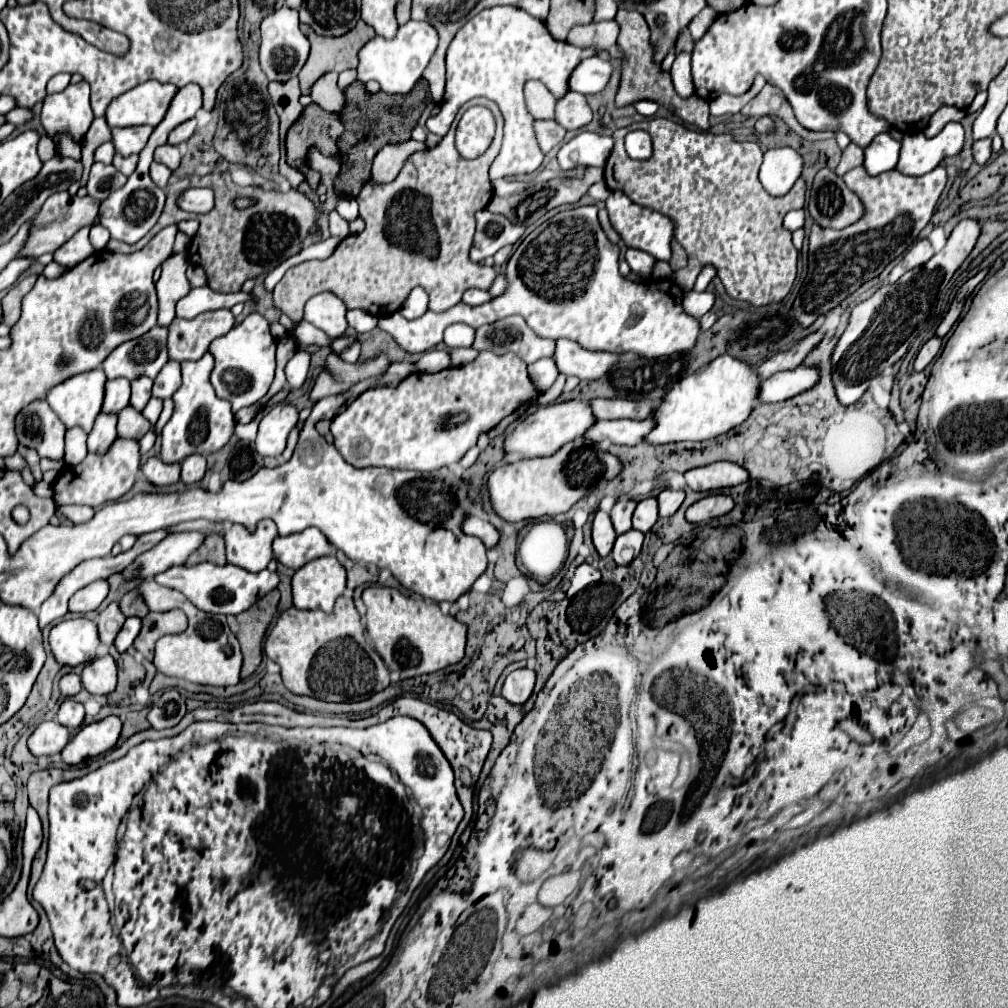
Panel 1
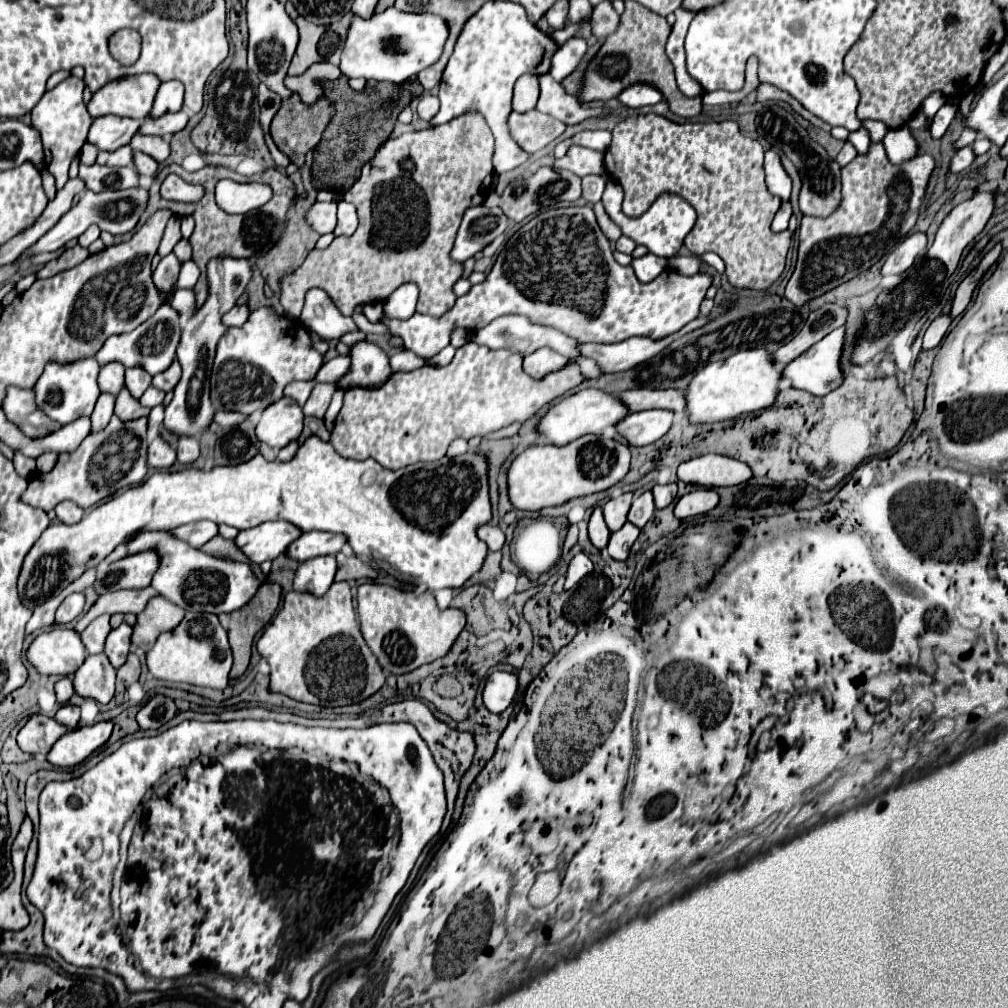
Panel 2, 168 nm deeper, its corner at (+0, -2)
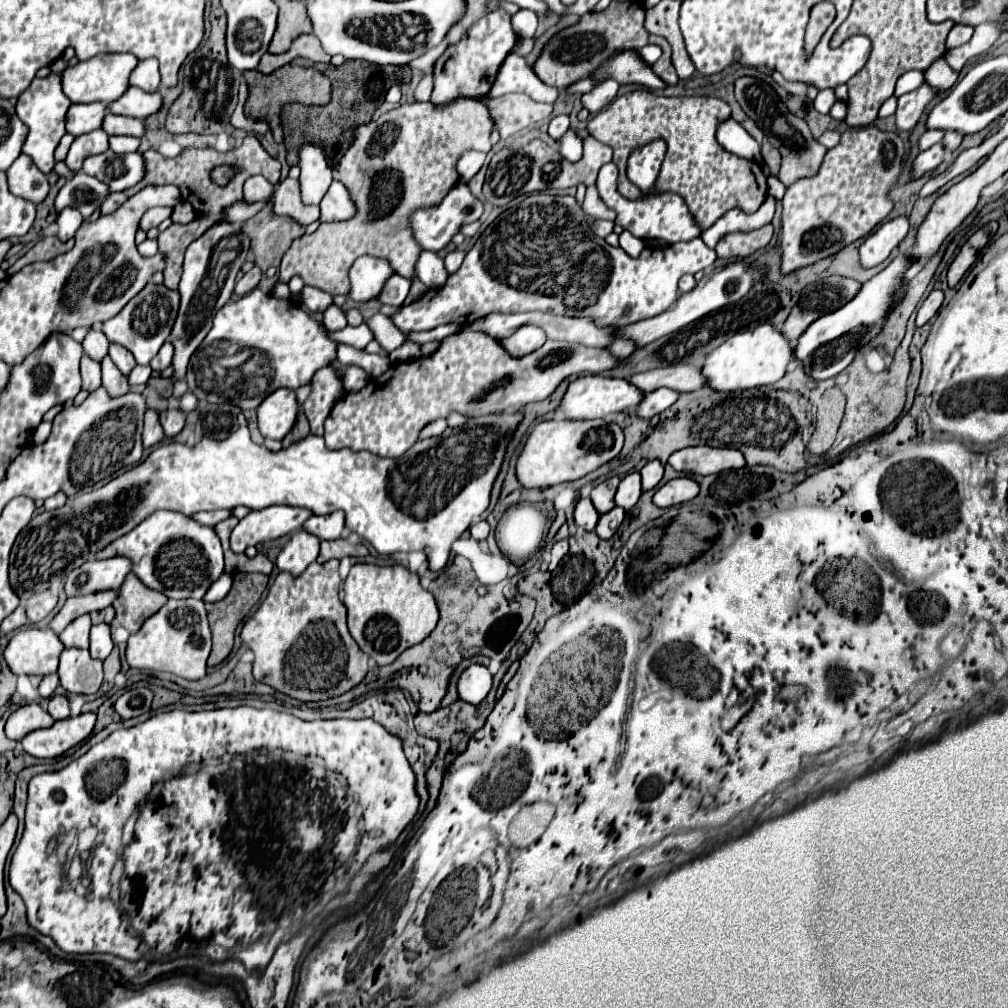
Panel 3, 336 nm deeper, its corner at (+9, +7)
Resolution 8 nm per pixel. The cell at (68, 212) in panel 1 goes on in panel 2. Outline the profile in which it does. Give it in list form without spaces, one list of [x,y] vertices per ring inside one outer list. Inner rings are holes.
[[[46,168],[40,172],[42,174],[42,188],[44,188],[44,192],[46,192],[46,196],[48,196],[49,200],[53,200],[56,196],[56,184],[55,179]]]

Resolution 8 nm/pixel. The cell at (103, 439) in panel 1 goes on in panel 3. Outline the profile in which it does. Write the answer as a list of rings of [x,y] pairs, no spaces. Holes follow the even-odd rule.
[[[89,357],[81,359],[81,377],[85,391],[97,391],[101,387],[101,365]]]

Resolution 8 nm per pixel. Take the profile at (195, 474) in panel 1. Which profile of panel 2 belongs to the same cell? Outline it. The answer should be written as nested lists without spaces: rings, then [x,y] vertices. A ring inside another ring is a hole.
[[[180,436],[178,438],[178,462],[192,464],[200,454],[198,440],[194,436]]]

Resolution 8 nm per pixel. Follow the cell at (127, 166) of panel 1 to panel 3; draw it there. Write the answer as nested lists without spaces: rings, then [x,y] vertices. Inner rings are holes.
[[[97,129],[97,131],[91,131],[87,135],[81,135],[73,141],[65,163],[73,173],[77,173],[87,155],[97,155],[97,153],[103,153],[107,149],[109,149],[109,135],[103,129]]]

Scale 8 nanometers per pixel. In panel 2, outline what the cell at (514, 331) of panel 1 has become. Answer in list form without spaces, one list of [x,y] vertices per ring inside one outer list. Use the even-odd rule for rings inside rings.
[[[500,316],[500,318],[492,320],[488,326],[476,330],[472,340],[476,344],[484,344],[488,348],[506,348],[506,350],[518,352],[522,356],[528,354],[528,352],[534,352],[536,348],[542,348],[542,346],[550,346],[566,358],[578,358],[580,356],[580,350],[578,350],[580,342],[576,338],[564,336],[556,328],[548,328],[548,326],[542,326],[542,324],[532,324],[526,316]]]

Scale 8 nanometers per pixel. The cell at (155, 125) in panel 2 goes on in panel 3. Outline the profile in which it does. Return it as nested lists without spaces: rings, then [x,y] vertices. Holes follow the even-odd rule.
[[[129,87],[123,97],[119,97],[115,103],[109,105],[109,113],[113,115],[125,115],[125,117],[137,117],[147,119],[155,115],[163,107],[161,93],[147,93],[137,87]]]

